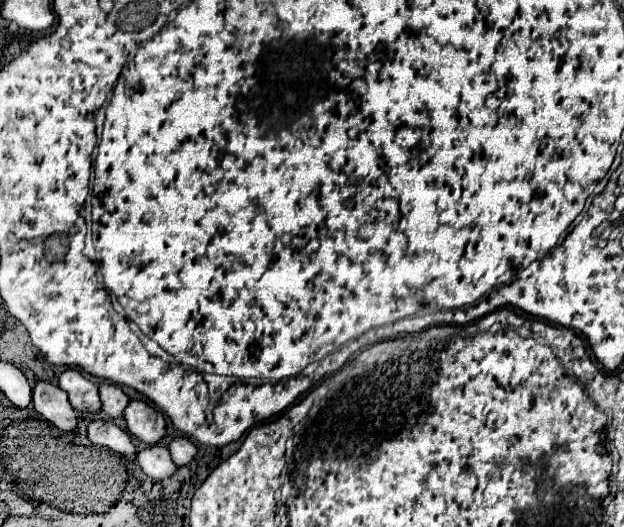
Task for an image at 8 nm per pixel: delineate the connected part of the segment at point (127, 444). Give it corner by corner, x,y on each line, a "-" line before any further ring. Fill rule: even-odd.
94,418
88,424
88,440
94,446
104,446
116,454
122,454
124,458
134,458
136,456
136,448
128,436
128,432
124,432
122,428
118,428
112,420
102,420
102,418

